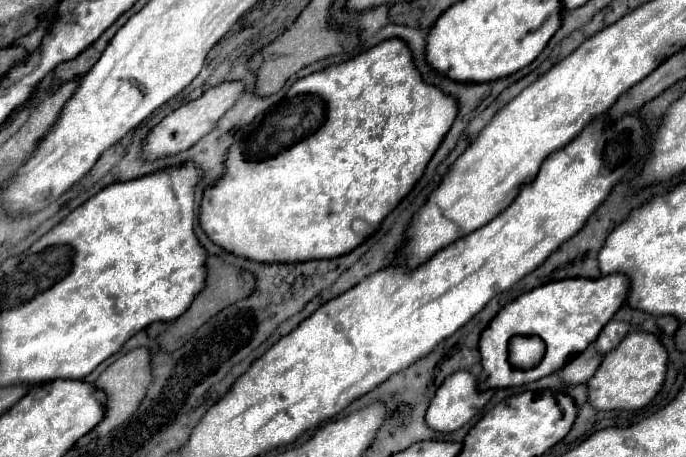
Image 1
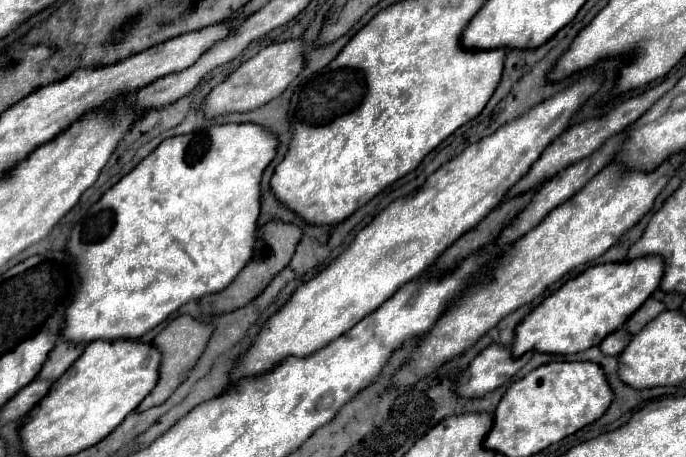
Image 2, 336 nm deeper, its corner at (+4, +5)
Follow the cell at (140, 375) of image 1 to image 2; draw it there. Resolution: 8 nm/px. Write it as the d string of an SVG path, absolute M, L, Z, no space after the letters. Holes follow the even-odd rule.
M183 314L183 316L175 318L173 322L169 322L169 326L153 340L153 344L157 344L157 348L159 348L161 354L163 354L159 382L157 382L157 386L151 390L151 394L139 404L137 412L143 412L143 410L149 410L149 408L153 408L153 406L163 404L163 402L177 390L177 386L187 378L189 370L195 366L195 362L197 362L197 360L201 358L201 354L205 352L207 342L209 342L213 330L215 330L213 324L199 322L199 320L195 320L193 316L189 316L189 314Z

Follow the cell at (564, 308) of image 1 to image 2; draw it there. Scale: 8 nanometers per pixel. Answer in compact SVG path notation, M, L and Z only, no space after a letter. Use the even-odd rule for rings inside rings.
M655 254L587 268L577 278L567 280L517 326L513 354L523 356L531 350L575 354L599 346L609 332L621 328L627 318L643 306L643 302L659 288L661 278L663 258Z

